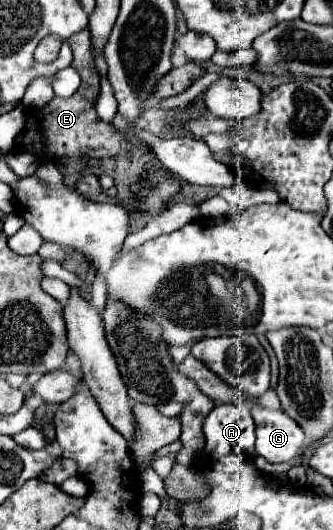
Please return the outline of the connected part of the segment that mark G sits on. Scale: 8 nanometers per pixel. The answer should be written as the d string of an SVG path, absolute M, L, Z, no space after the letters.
M249 403L257 425L257 455L271 463L293 461L305 443L301 425L281 409L265 409L259 403Z

